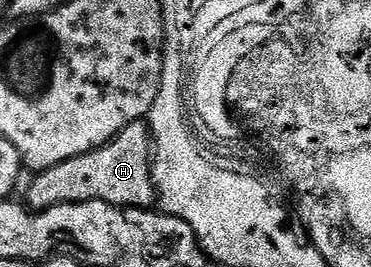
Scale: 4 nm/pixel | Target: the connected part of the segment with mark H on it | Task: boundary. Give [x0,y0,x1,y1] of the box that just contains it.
[26,121,157,211]

